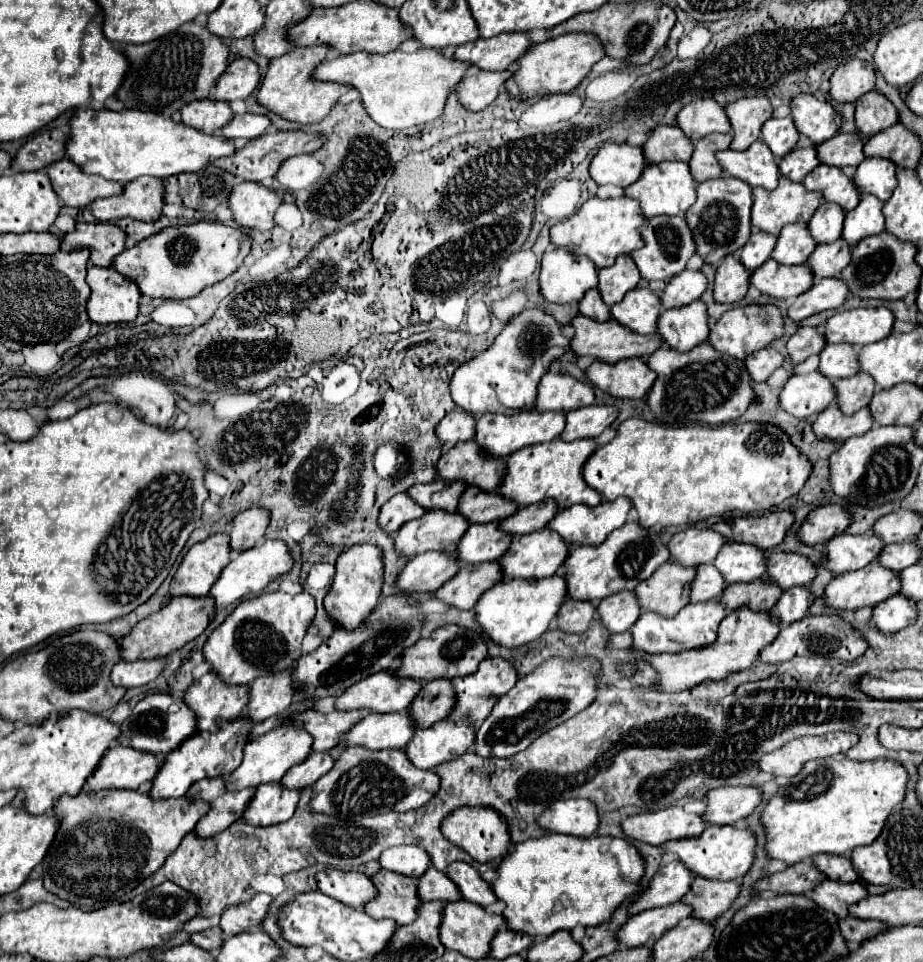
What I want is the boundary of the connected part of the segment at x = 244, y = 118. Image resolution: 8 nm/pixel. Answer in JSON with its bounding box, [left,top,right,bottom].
[221,113,271,139]

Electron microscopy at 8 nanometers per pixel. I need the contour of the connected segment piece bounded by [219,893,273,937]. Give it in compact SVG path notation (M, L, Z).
M257 893L249 901L239 903L237 907L225 907L225 911L221 913L221 921L219 921L223 935L229 937L229 935L257 929L263 917L267 915L271 901L273 901L271 895Z

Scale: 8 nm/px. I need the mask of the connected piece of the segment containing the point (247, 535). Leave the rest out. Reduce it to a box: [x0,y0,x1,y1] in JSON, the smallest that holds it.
[231,507,271,553]

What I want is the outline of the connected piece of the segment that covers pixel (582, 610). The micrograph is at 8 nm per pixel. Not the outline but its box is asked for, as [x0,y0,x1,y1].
[559,599,597,633]

